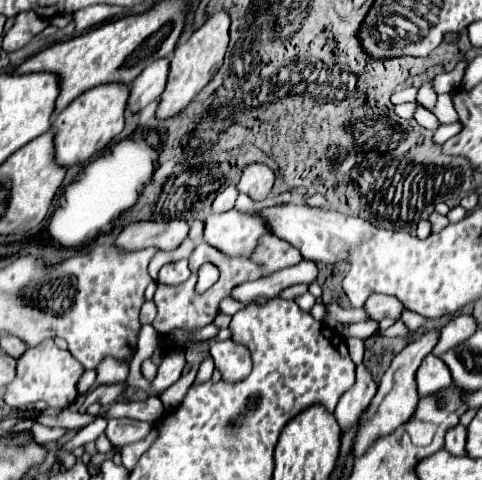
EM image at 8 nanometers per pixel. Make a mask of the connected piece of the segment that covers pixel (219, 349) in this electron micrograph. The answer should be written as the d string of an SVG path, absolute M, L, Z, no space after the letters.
M211 341L211 357L215 359L215 369L219 369L229 383L245 379L253 367L249 351L243 345L229 341Z

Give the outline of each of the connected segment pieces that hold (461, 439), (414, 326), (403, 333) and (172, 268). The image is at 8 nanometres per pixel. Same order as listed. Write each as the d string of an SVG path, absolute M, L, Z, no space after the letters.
M459 423L453 429L449 429L449 433L445 435L445 449L453 455L463 455L465 453L465 427Z
M407 309L403 311L401 317L403 317L403 321L407 323L407 327L411 329L411 333L417 333L417 331L425 325L425 321L427 321L425 317L421 317L421 315L417 315L417 313L411 313L411 311L407 311Z
M397 320L391 327L385 331L380 331L380 334L384 337L407 337L409 335L409 330L405 324Z
M181 259L181 261L175 261L175 263L169 263L169 265L163 265L163 267L161 267L161 271L159 271L159 283L179 285L179 283L183 283L189 275L191 275L191 269L189 269L187 261Z

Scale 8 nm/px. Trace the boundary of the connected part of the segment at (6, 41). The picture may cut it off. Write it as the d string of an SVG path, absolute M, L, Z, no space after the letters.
M23 11L16 16L14 25L3 35L2 49L11 51L11 49L21 49L25 47L35 35L39 35L49 21L41 19L34 11Z

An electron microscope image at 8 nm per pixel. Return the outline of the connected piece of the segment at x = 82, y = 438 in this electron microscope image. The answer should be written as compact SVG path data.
M97 417L93 423L89 423L87 427L79 429L73 439L69 439L65 445L61 445L61 451L63 451L63 453L71 453L75 447L87 445L87 443L95 441L99 435L104 434L105 427L107 427L107 419L105 419L105 417Z

